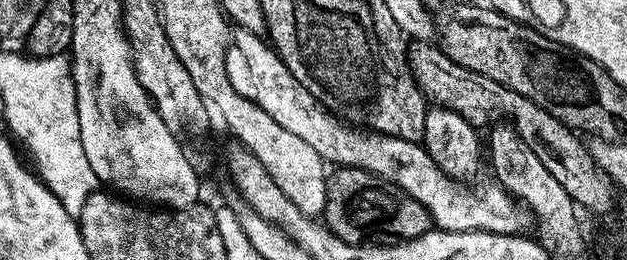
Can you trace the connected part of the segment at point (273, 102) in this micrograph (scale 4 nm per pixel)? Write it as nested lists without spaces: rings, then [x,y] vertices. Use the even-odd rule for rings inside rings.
[[[239,30],[230,37],[227,45],[227,73],[233,90],[249,98],[273,122],[285,126],[292,134],[297,134],[308,146],[313,146],[317,154],[328,165],[344,168],[360,168],[393,182],[409,198],[417,198],[421,206],[431,216],[432,225],[441,231],[489,231],[493,234],[518,236],[524,231],[525,212],[498,182],[479,184],[476,188],[466,188],[466,183],[446,176],[429,158],[422,143],[396,136],[382,136],[379,132],[364,130],[344,122],[334,112],[328,112],[323,105],[293,78],[285,62],[275,53],[270,43],[260,35]]]

